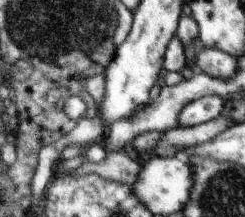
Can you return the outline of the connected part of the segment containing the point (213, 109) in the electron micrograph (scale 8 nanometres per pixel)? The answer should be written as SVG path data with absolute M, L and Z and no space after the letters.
M208 95L189 102L178 117L180 127L191 127L218 118L223 114L224 103L218 95Z

